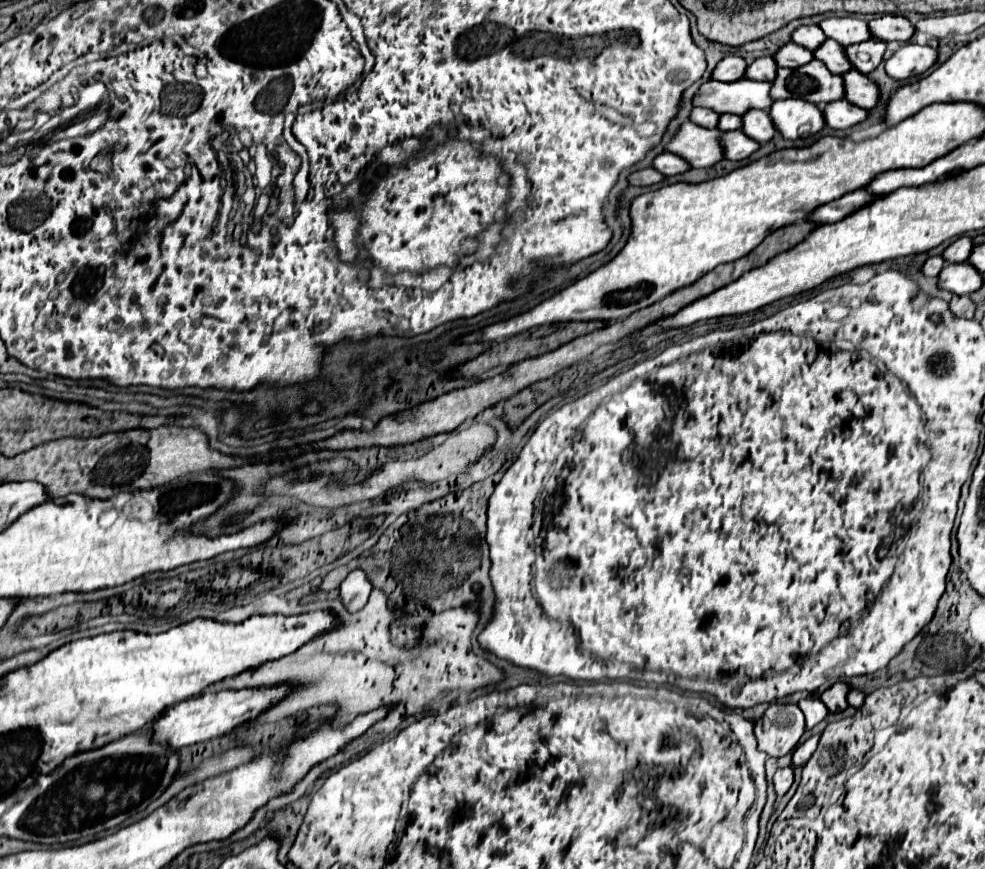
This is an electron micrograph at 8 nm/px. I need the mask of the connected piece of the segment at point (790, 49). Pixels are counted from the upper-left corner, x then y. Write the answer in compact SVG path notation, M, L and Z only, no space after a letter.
M788 43L774 57L778 67L802 67L804 63L814 59L814 53L810 49L804 49L798 43Z

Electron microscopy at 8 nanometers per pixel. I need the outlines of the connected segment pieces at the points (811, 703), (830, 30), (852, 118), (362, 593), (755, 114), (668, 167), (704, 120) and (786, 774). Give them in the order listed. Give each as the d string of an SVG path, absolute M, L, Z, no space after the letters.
M818 697L802 699L802 701L798 703L798 707L800 707L802 713L806 715L806 729L812 729L814 725L818 725L818 723L828 715L826 705L824 705Z
M830 17L830 19L824 19L820 27L828 39L834 39L844 47L872 39L868 21L858 17Z
M840 99L836 103L828 103L824 107L824 115L826 115L826 123L832 129L850 129L858 123L862 123L868 117L868 111L848 103L846 99Z
M362 569L352 571L340 585L340 597L348 607L348 611L358 611L360 607L364 607L370 591L372 591L372 585Z
M748 111L748 115L744 115L742 119L744 119L742 131L750 139L756 139L758 143L766 143L776 135L776 127L766 111Z
M662 153L654 159L654 167L660 169L664 175L678 175L678 173L686 173L690 167L690 163L686 159L682 159L680 155L674 153Z
M696 107L690 115L690 121L700 125L700 127L706 127L706 129L716 129L718 127L718 119L720 115L714 113L712 109L702 109L702 107Z
M792 767L778 769L778 771L774 773L774 789L776 789L776 795L782 797L782 795L790 789L792 781L794 781L794 779L792 779Z

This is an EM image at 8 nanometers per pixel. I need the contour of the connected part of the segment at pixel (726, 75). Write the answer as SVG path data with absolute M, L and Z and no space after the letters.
M728 55L726 59L722 59L722 61L718 63L718 67L716 67L714 73L712 73L712 79L716 79L716 81L726 81L726 83L738 81L738 79L744 77L746 67L748 67L748 63L746 63L742 57L738 57L738 55Z

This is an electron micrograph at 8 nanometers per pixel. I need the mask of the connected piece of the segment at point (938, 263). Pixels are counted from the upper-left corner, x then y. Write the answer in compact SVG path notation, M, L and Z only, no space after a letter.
M930 257L930 259L924 263L922 271L924 271L926 277L938 277L940 271L942 271L942 267L944 267L944 259L942 259L942 257Z

